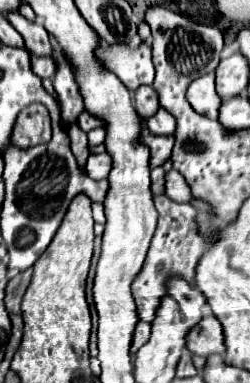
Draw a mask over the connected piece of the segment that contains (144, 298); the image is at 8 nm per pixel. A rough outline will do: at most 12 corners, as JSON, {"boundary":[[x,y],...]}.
{"boundary":[[153,196],[159,224],[131,284],[153,320],[167,276],[193,282],[205,248],[191,204]]}

